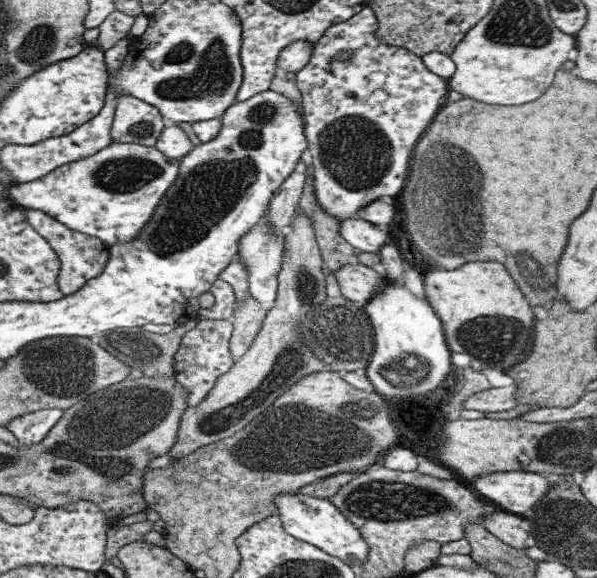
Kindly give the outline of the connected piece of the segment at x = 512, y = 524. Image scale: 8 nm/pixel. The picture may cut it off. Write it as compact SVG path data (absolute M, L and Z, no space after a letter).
M495 507L484 517L483 526L503 543L522 551L527 548L528 530L522 516Z

